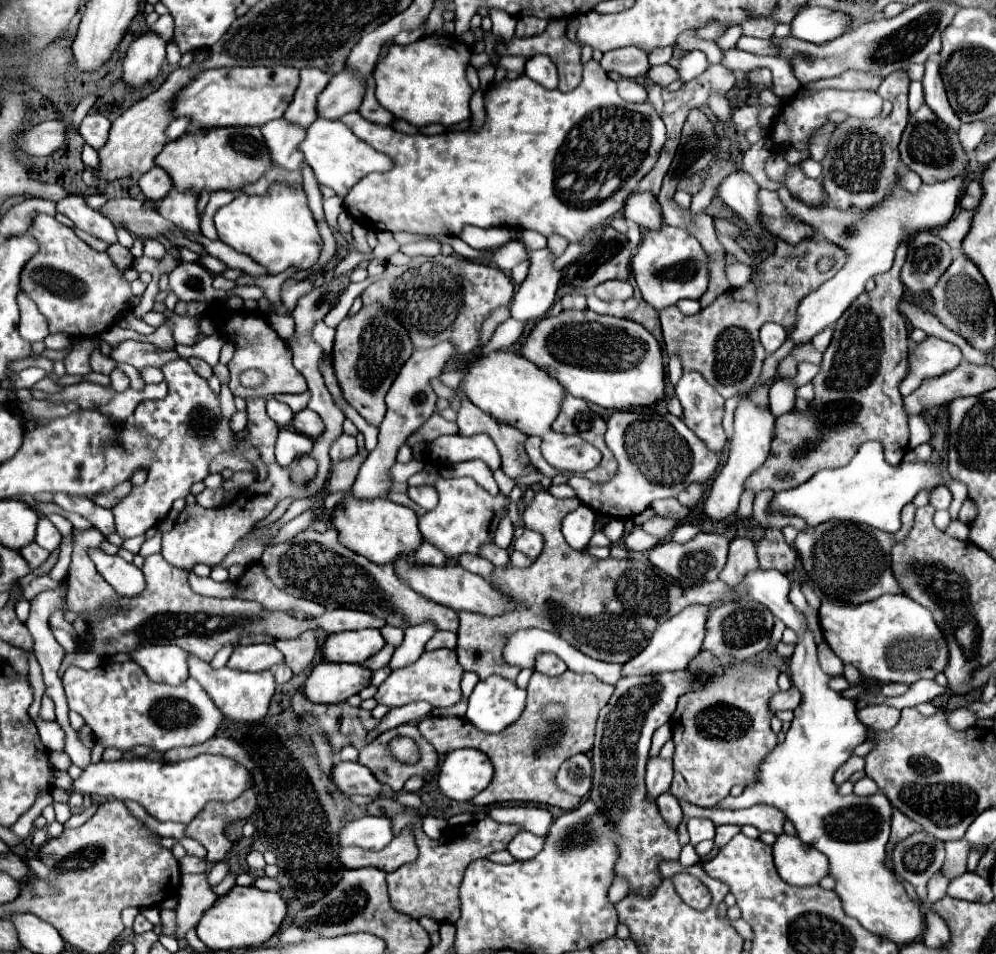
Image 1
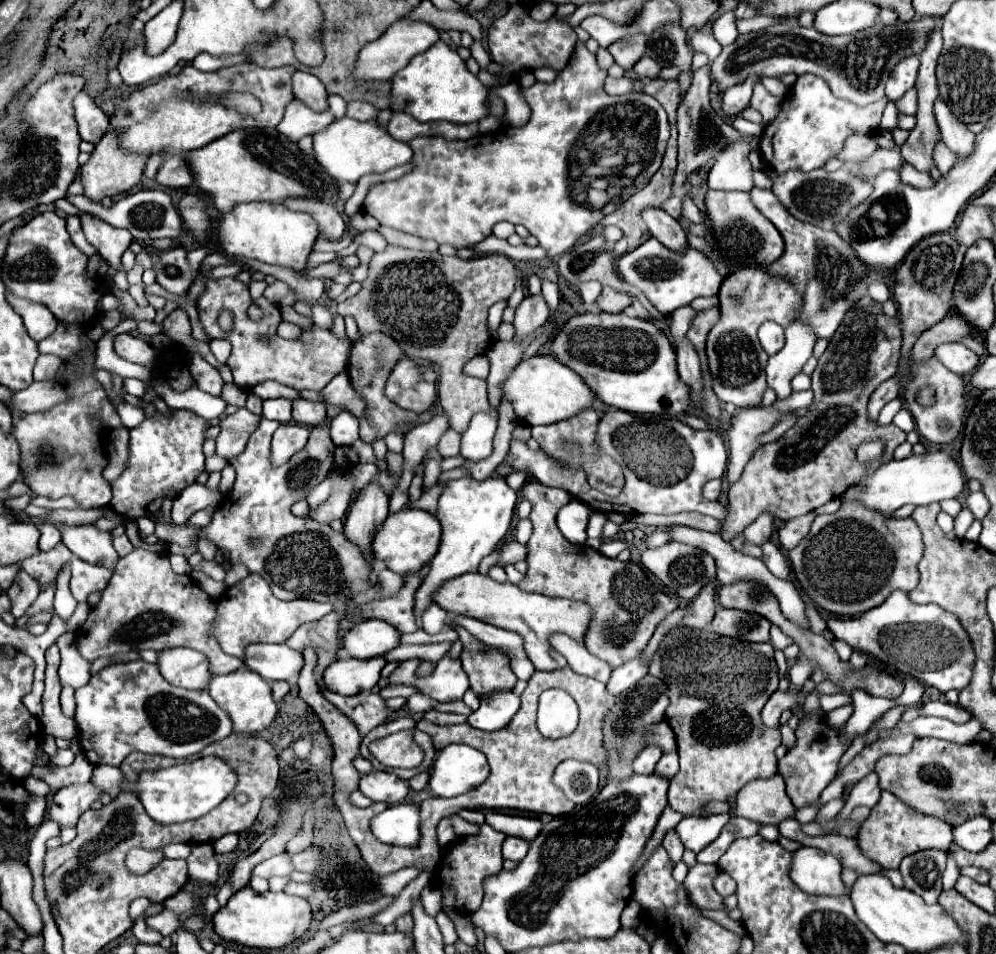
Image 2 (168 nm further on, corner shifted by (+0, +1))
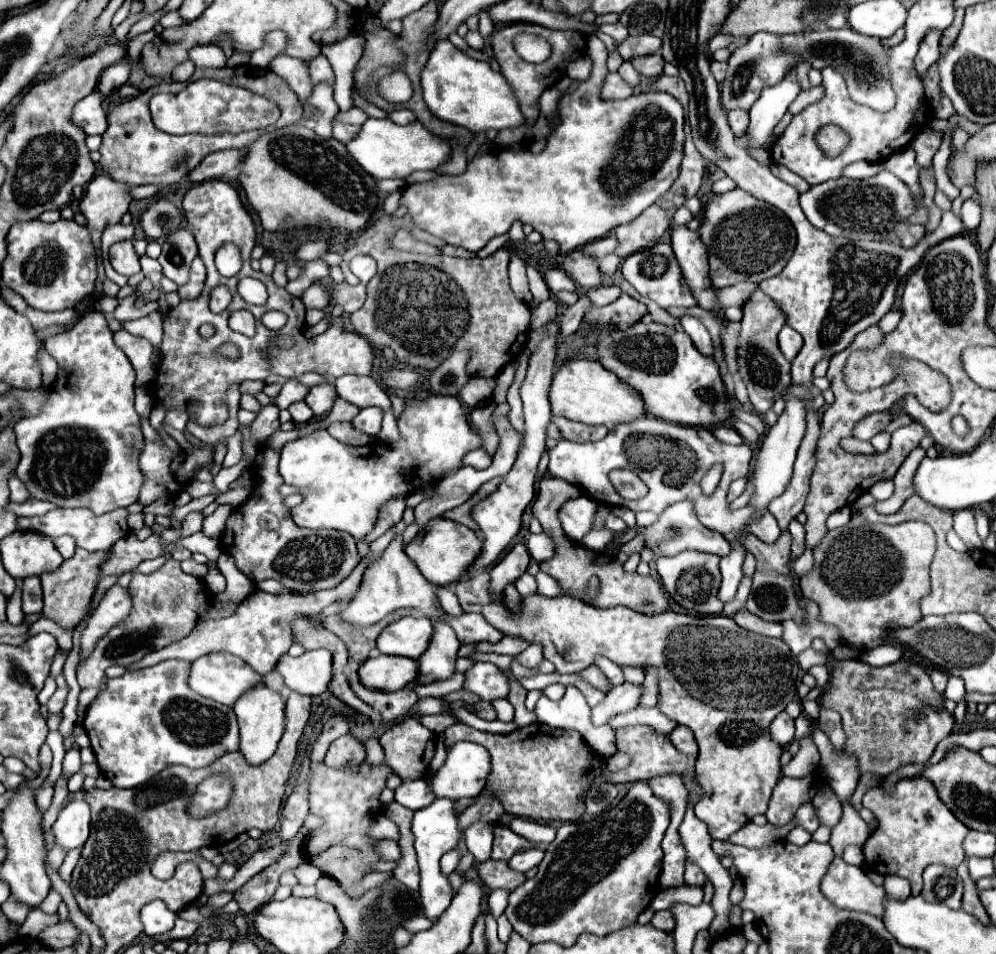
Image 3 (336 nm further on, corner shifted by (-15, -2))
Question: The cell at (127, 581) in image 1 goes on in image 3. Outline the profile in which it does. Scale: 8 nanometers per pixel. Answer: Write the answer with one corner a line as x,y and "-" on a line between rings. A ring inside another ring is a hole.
56,509
50,511
42,517
20,517
18,519
18,529
24,531
36,531
48,537
60,537
60,535
72,535
76,539
76,545
86,549
86,551
108,551
112,547
112,543
116,543
118,539
122,539
124,535
130,533
128,525
126,525
126,509
116,509
112,513
106,515
94,515
88,509
-
122,519
124,519
124,527
122,527
-
124,529
124,533
122,533

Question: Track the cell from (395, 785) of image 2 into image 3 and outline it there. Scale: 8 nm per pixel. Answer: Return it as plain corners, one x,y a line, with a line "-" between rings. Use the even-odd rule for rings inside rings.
424,779
402,781
402,785
394,789
394,801
412,811
428,807
434,799
436,799
436,795
432,795
432,789
426,785

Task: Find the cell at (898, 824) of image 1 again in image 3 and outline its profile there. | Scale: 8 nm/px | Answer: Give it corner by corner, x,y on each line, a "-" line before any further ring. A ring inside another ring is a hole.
902,779
890,797
884,795
882,787
874,787
864,795
862,805
870,809
878,819
876,831
864,843
864,859
868,871
880,875
900,875
908,879
912,885
912,895
920,893
922,871
930,863
958,867
966,859
962,841
968,835
968,827
952,815
952,811
936,795
932,783
926,779

